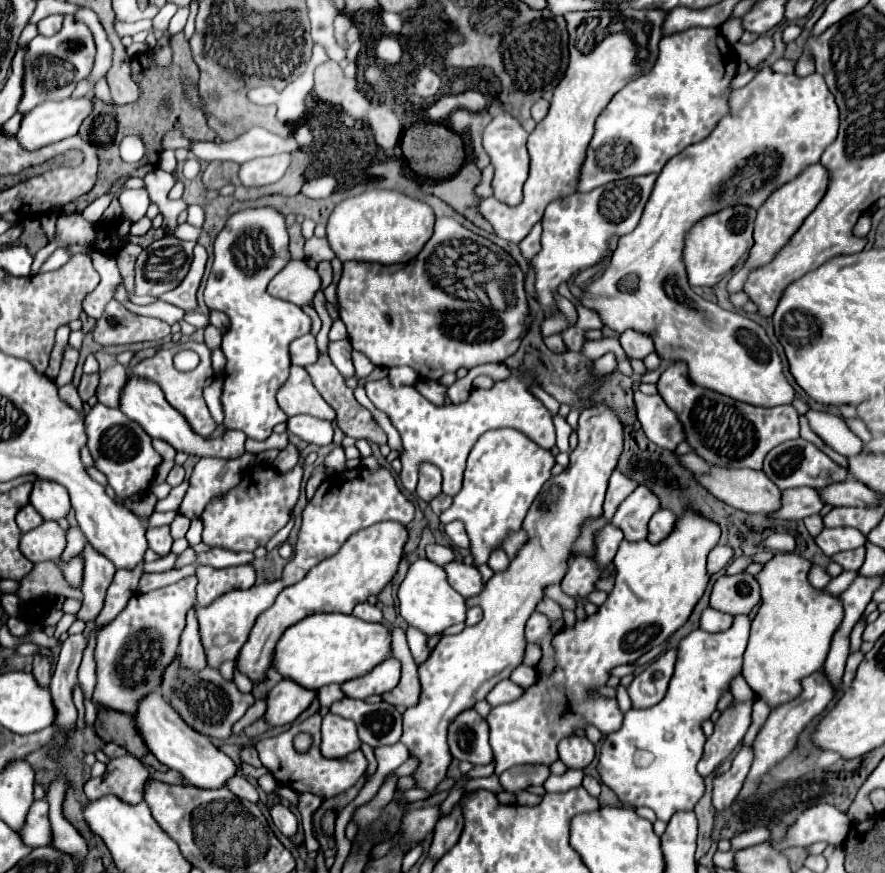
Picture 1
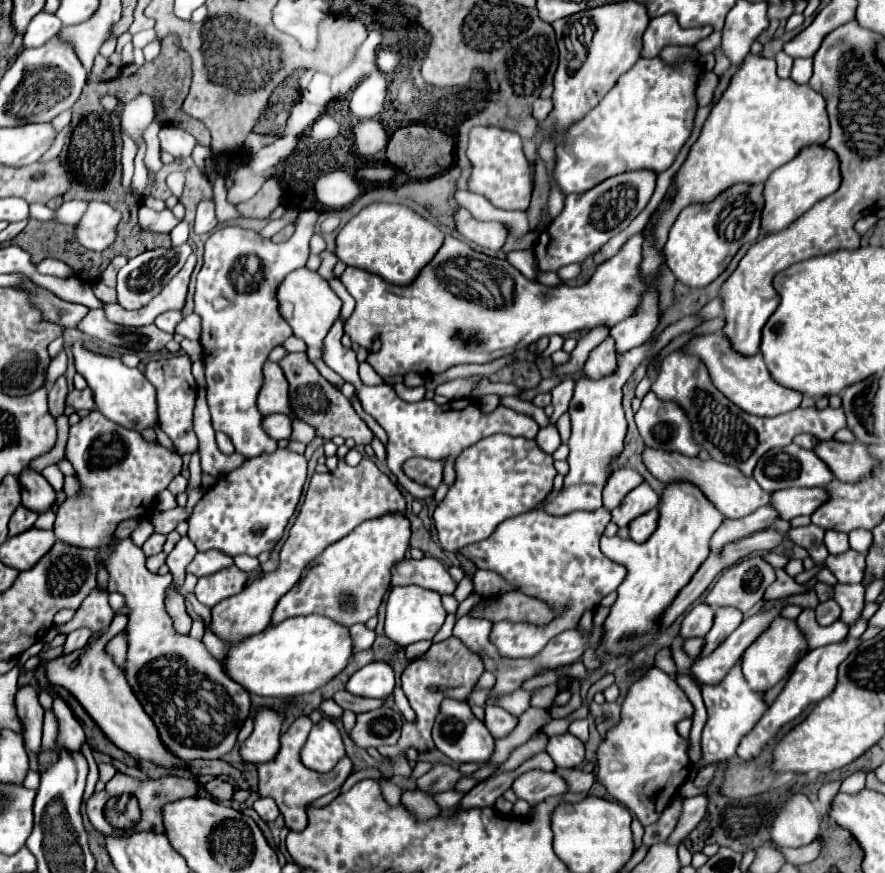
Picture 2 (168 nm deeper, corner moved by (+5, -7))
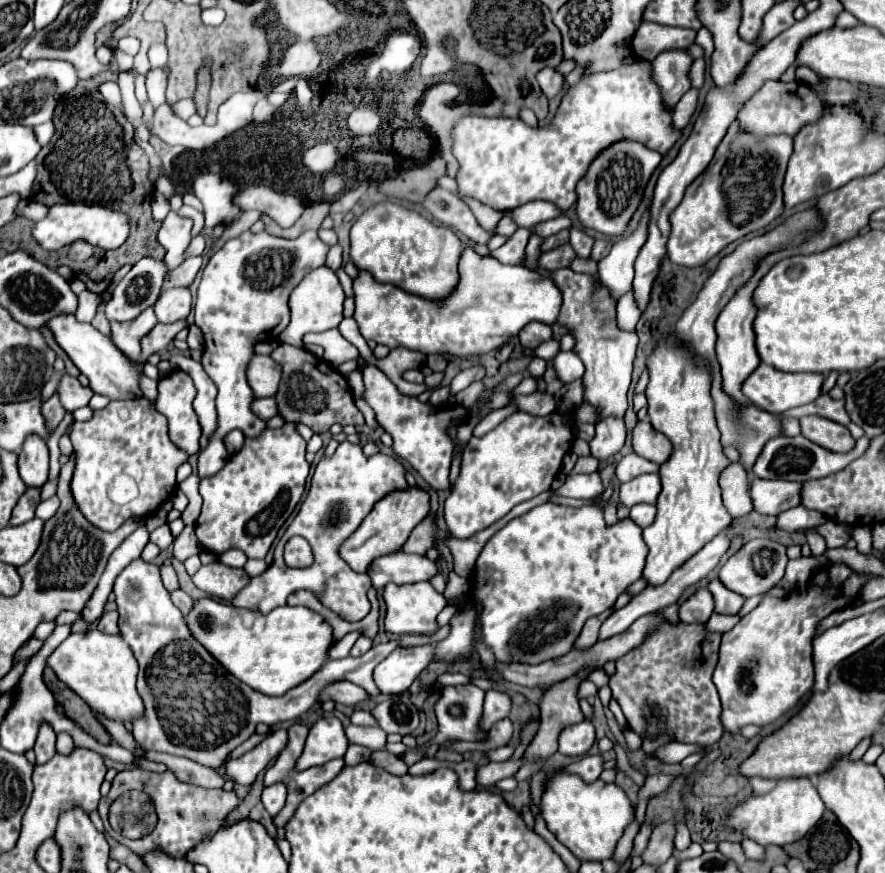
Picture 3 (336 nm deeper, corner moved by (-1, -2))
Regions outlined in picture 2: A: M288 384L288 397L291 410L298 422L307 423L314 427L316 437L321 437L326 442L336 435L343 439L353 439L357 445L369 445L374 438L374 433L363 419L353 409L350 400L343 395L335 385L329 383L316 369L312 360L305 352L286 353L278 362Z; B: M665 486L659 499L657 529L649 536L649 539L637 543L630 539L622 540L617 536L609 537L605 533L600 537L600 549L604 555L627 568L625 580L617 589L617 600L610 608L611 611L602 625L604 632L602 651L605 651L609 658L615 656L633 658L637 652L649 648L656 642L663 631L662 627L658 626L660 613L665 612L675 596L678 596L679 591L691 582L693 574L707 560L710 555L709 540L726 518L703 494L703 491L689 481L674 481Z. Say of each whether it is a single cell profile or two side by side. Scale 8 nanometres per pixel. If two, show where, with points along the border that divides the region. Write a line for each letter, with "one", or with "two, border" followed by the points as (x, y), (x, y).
A: one
B: one

